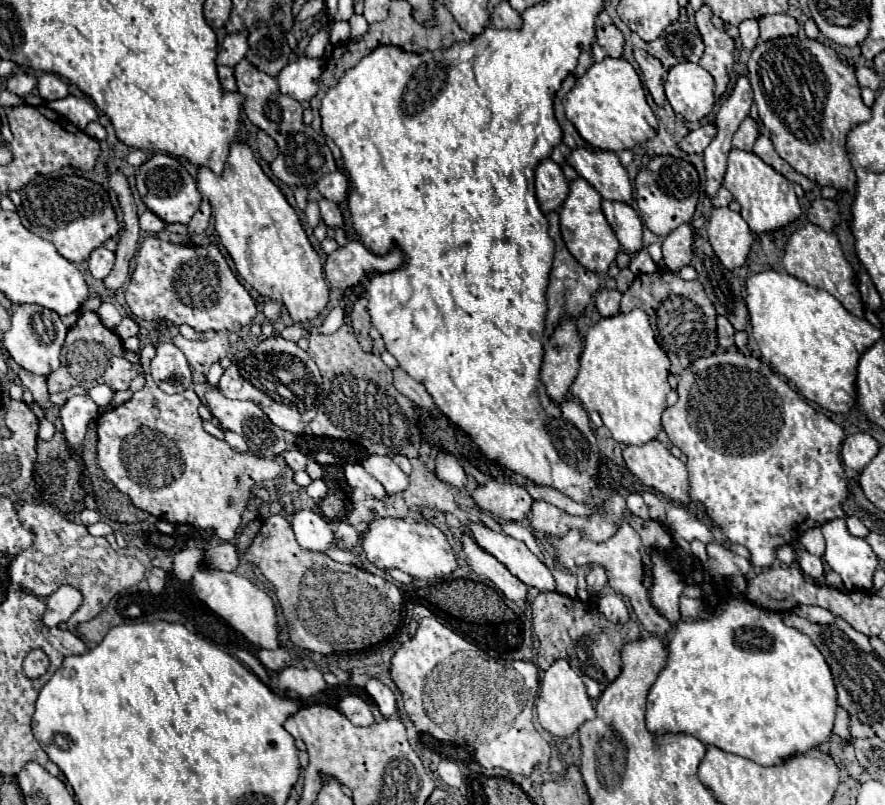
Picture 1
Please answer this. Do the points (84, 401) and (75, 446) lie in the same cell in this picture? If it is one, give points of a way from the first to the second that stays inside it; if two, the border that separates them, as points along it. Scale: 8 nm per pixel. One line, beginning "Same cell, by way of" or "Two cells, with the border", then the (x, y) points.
Same cell, by way of (75, 424)

